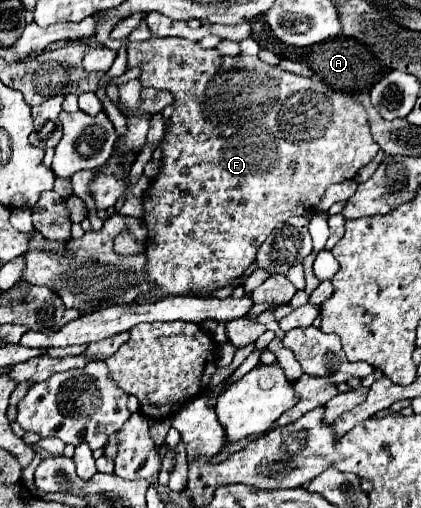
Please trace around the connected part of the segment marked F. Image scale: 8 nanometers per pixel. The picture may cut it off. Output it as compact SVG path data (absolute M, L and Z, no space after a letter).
M151 36L149 40L143 40L143 42L129 42L129 46L127 46L127 70L131 70L131 68L141 70L141 76L139 76L141 86L167 90L175 98L173 100L175 110L173 110L173 114L165 126L165 138L161 144L163 168L161 168L159 176L149 184L149 188L145 190L145 196L143 196L143 208L145 208L143 220L145 220L147 230L149 230L149 236L147 236L147 256L149 256L147 274L149 274L149 280L155 282L155 288L149 294L139 296L135 302L155 302L155 300L165 298L165 296L191 296L191 294L201 296L203 292L221 288L221 286L233 282L235 278L243 276L245 270L255 262L257 248L275 230L275 224L285 222L291 216L307 214L313 208L317 208L323 192L331 184L353 178L361 166L369 164L375 158L375 154L379 150L379 146L371 138L367 112L365 112L363 104L359 104L359 100L355 100L351 94L333 90L331 86L327 86L319 78L305 78L305 76L285 72L279 66L269 66L269 64L261 62L257 56L231 58L231 56L219 54L217 48L205 50L205 48L201 48L199 42L191 42L185 38Z

